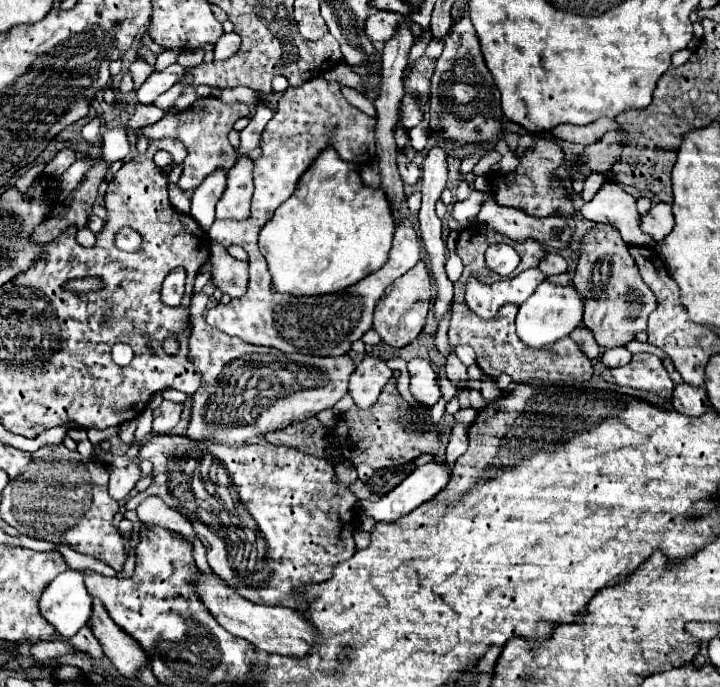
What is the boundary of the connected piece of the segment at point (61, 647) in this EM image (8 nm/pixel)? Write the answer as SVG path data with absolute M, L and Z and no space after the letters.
M42 640L30 646L30 654L34 660L46 660L46 658L56 658L56 656L64 656L64 654L74 654L74 650L62 642L62 640Z

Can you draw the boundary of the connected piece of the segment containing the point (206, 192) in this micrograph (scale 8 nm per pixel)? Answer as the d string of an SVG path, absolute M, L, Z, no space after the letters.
M216 170L216 174L210 174L194 190L190 214L192 214L192 218L196 218L196 222L204 230L210 230L210 226L214 222L214 206L220 200L224 188L226 188L226 172L224 170Z

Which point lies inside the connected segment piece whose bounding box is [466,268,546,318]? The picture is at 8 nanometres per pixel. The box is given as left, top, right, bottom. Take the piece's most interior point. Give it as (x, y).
(482, 299)

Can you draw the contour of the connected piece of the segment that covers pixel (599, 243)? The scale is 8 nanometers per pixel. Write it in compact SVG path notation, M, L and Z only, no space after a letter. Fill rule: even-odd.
M594 226L582 240L582 254L576 266L576 274L572 278L572 284L578 288L578 292L584 296L584 326L592 330L594 340L602 348L616 348L624 346L630 340L634 340L638 330L646 330L648 316L656 310L656 296L654 292L644 284L640 270L634 262L634 258L628 254L628 246L612 230L612 226ZM630 294L638 294L640 298L648 298L648 302L638 304L640 312L634 318L632 316L632 304L626 298Z

